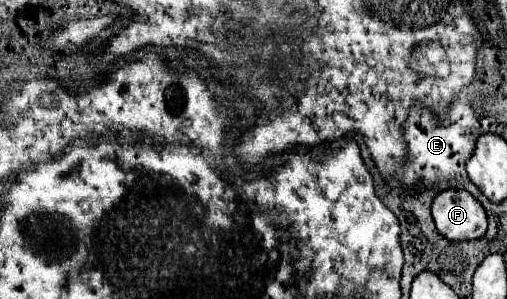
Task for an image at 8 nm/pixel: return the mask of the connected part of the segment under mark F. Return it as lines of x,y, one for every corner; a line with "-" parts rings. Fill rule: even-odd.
443,190
433,200
433,220
447,240
477,240
487,230
487,214
467,190

